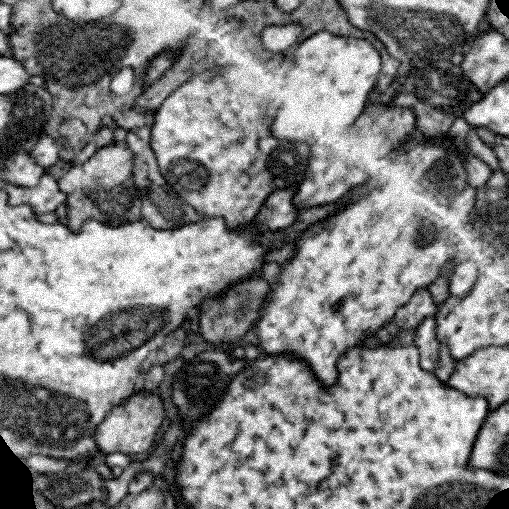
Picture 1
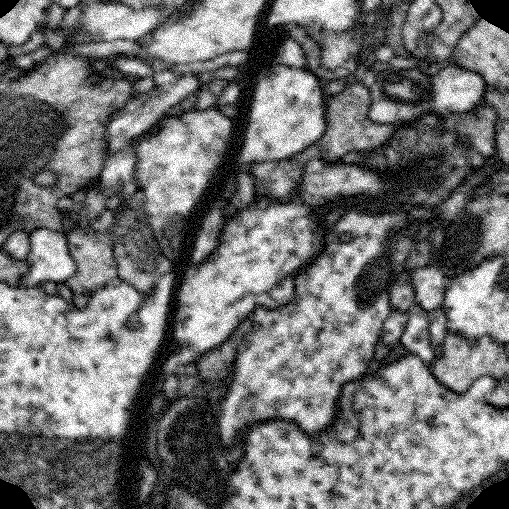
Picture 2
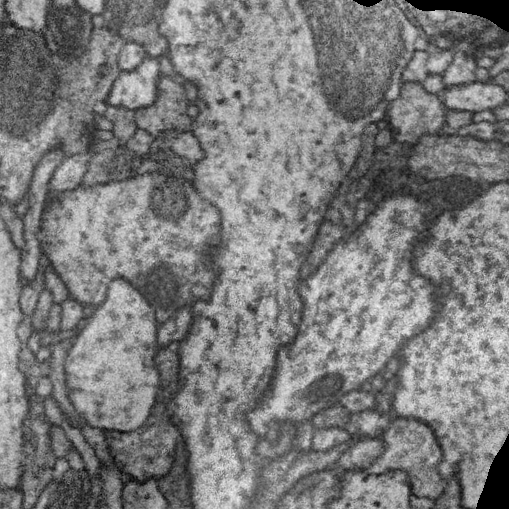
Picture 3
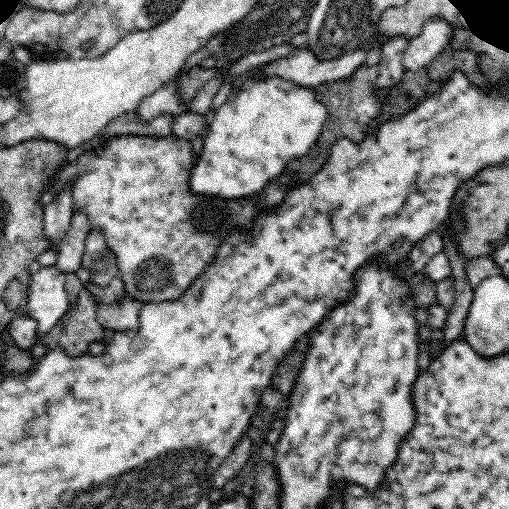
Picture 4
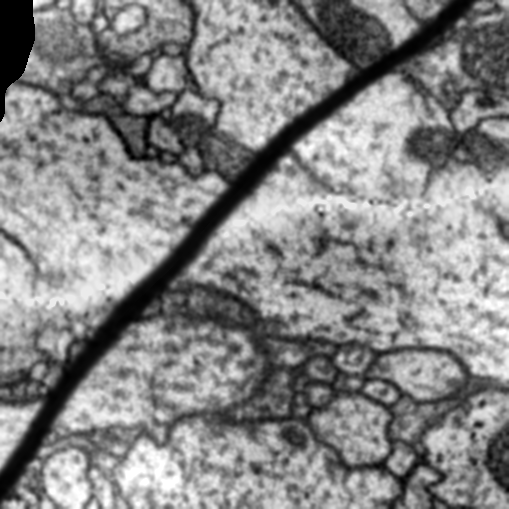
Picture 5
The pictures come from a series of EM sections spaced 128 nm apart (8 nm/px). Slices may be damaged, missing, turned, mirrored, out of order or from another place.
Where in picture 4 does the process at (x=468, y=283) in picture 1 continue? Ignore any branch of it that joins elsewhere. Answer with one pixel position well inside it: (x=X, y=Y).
(x=438, y=268)

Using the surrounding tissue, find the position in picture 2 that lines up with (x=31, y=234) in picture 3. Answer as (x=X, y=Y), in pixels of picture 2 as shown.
(x=149, y=99)

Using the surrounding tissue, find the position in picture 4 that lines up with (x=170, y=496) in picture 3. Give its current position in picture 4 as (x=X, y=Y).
(x=405, y=100)

